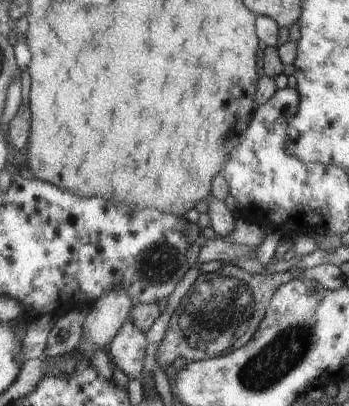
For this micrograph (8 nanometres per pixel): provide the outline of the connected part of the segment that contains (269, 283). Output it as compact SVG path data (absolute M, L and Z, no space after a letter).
M221 266L219 270L199 274L195 282L189 286L179 306L175 308L163 342L157 350L157 366L165 370L165 364L183 356L185 360L209 360L229 354L255 336L255 330L263 324L265 306L271 304L275 290L283 286L283 282L291 280L287 272L281 274L249 274L235 266Z

